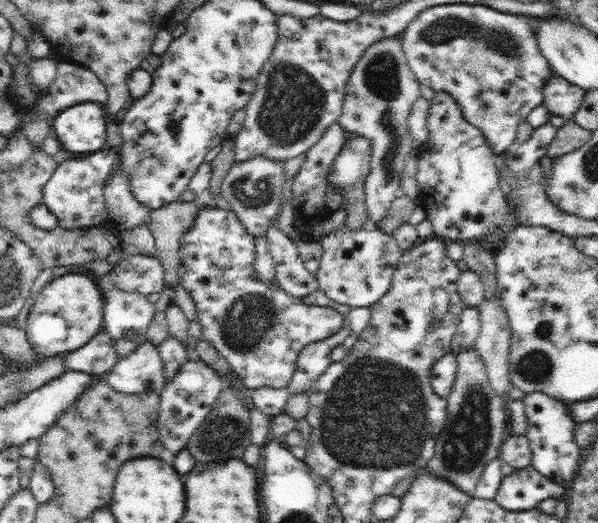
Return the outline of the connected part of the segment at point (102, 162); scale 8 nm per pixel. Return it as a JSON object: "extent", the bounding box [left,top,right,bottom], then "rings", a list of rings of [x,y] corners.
{"extent":[43,148,120,230],"rings":[[[111,148],[107,151],[99,150],[97,153],[90,152],[91,155],[83,155],[81,159],[63,161],[63,157],[61,157],[60,164],[55,168],[50,181],[43,188],[43,204],[57,217],[59,226],[69,230],[77,230],[80,228],[102,228],[109,225],[109,215],[107,215],[105,207],[103,188],[107,178],[115,171],[115,167],[120,161],[118,152],[117,148]]]}

